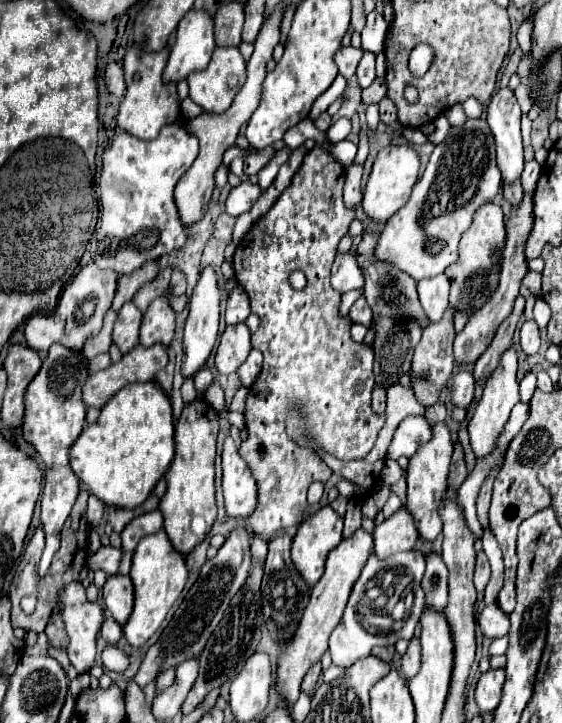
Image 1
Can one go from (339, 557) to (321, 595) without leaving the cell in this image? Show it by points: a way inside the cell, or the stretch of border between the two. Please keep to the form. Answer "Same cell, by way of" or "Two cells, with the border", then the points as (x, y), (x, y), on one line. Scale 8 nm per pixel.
Same cell, by way of (324, 596)

